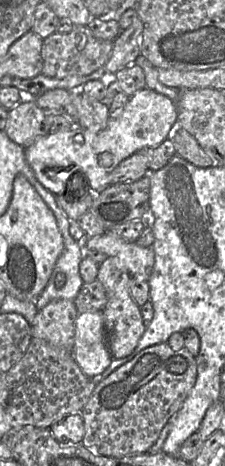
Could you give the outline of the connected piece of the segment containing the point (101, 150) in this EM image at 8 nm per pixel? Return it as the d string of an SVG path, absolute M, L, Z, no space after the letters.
M145 87L131 95L121 113L110 117L106 127L98 133L92 133L81 126L73 126L67 131L49 132L25 148L25 158L36 179L54 195L64 194L73 184L86 185L93 193L98 193L108 186L108 175L121 161L143 149L158 146L170 138L177 116L174 101Z

